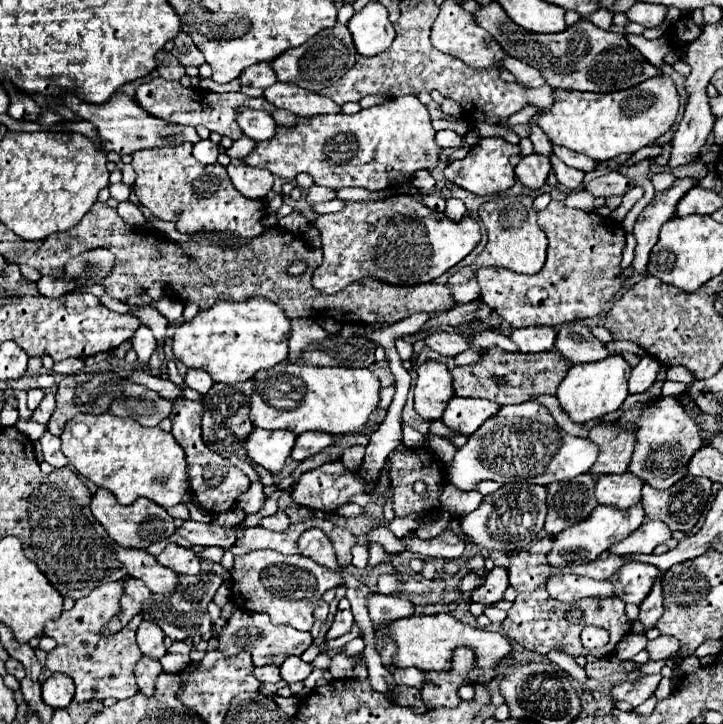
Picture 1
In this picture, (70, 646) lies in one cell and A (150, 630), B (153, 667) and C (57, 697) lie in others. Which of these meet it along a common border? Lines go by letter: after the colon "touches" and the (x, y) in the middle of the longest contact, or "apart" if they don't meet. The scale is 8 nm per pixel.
A: touches (136, 640)
B: touches (134, 674)
C: touches (70, 677)

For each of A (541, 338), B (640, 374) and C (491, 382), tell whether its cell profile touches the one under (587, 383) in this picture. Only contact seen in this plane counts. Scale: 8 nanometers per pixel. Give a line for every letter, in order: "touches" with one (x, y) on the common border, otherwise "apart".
A: apart
B: touches (628, 380)
C: touches (561, 381)

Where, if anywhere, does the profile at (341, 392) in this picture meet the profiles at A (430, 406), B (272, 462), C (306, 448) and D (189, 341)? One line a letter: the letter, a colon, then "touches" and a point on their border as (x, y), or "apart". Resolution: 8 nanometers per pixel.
A: apart
B: touches (276, 429)
C: touches (318, 431)
D: touches (268, 368)

